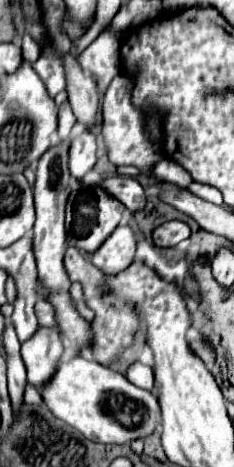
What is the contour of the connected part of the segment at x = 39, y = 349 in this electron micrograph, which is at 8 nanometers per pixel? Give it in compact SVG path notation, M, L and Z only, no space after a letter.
M40 328L34 340L22 344L22 360L28 370L28 382L42 390L58 370L64 346L60 342L60 334L50 328Z

